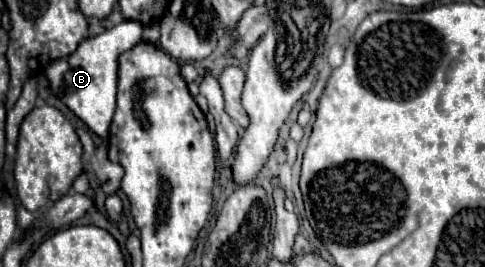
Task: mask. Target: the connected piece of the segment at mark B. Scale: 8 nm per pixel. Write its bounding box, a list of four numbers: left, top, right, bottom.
[46,21,142,137]

